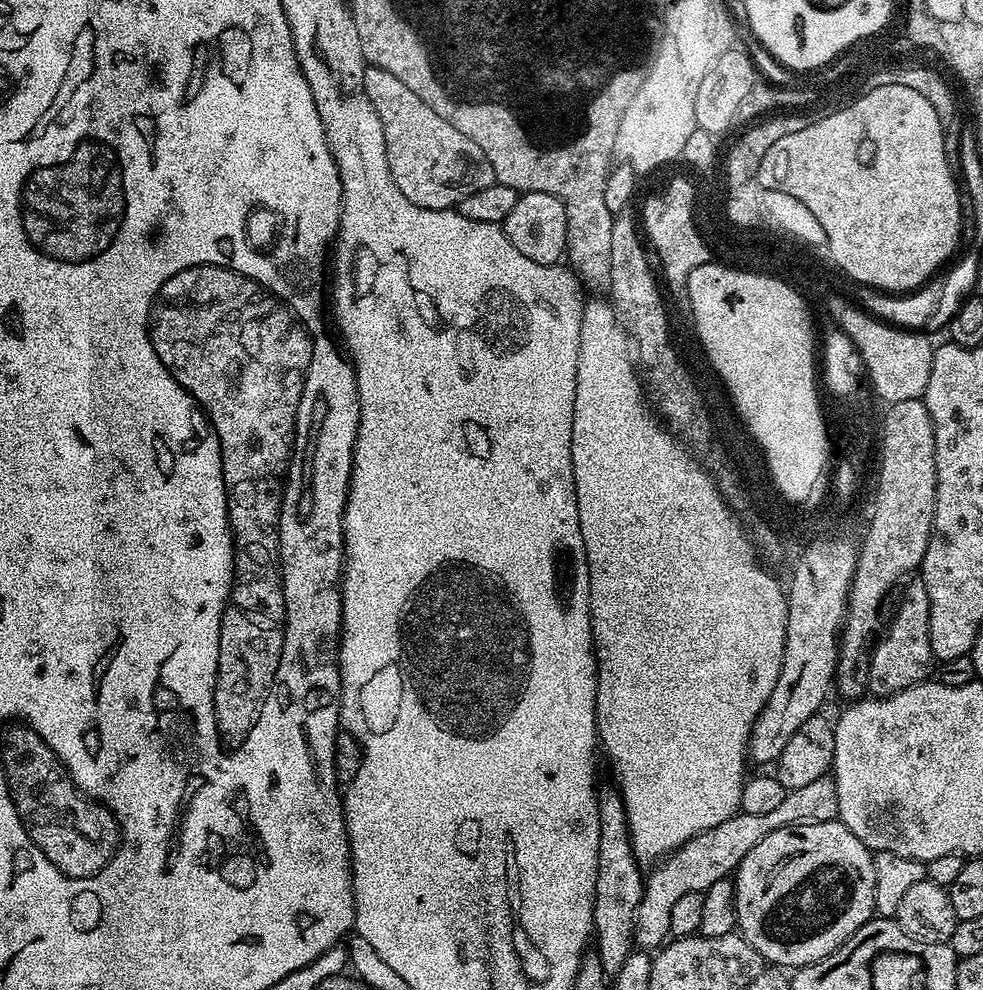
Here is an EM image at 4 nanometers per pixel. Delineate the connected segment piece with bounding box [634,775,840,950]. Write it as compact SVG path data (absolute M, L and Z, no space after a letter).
M831 775L818 778L807 786L798 786L785 791L782 803L766 814L746 814L739 811L735 816L726 818L726 822L718 822L710 830L690 838L681 848L663 857L647 873L644 882L642 902L636 915L635 947L640 950L656 950L665 943L669 935L670 910L682 894L705 892L714 882L729 879L735 873L737 866L770 834L779 828L788 828L791 824L817 824L839 817L838 790L836 781Z

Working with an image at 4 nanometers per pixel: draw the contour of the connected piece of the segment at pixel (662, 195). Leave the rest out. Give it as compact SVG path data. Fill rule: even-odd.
M672 180L661 192L654 193L645 202L644 216L642 212L642 232L655 259L660 259L658 268L662 273L663 283L666 288L666 283L668 283L673 298L680 300L680 302L688 299L690 274L694 274L694 270L698 270L713 259L713 250L700 235L693 216L696 191L697 189L688 180ZM662 271L664 271L664 276Z

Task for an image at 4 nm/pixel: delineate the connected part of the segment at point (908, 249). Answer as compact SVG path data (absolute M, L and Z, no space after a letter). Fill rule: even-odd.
M883 92L868 96L868 99L860 101L847 112L841 112L840 118L824 120L823 126L808 130L809 134L791 136L790 142L776 144L775 150L768 152L768 160L764 160L764 172L760 172L760 180L764 180L768 188L784 188L784 192L799 194L800 200L804 200L804 204L808 204L808 208L812 208L816 216L822 217L824 224L830 226L832 249L836 252L835 267L840 267L850 279L857 280L869 289L887 290L892 294L904 294L927 284L953 259L952 251L960 240L960 196L956 193L958 180L956 176L952 177L953 165L944 159L944 152L940 152L944 145L942 122L938 122L938 118L928 109L928 104L920 101L920 96L905 92Z

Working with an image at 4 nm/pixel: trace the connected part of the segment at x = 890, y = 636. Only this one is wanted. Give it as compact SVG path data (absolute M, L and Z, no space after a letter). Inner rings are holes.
M923 579L916 581L904 592L900 609L884 637L875 641L868 658L867 691L873 697L893 696L910 686L929 679L934 672L934 657L930 646L930 598Z

